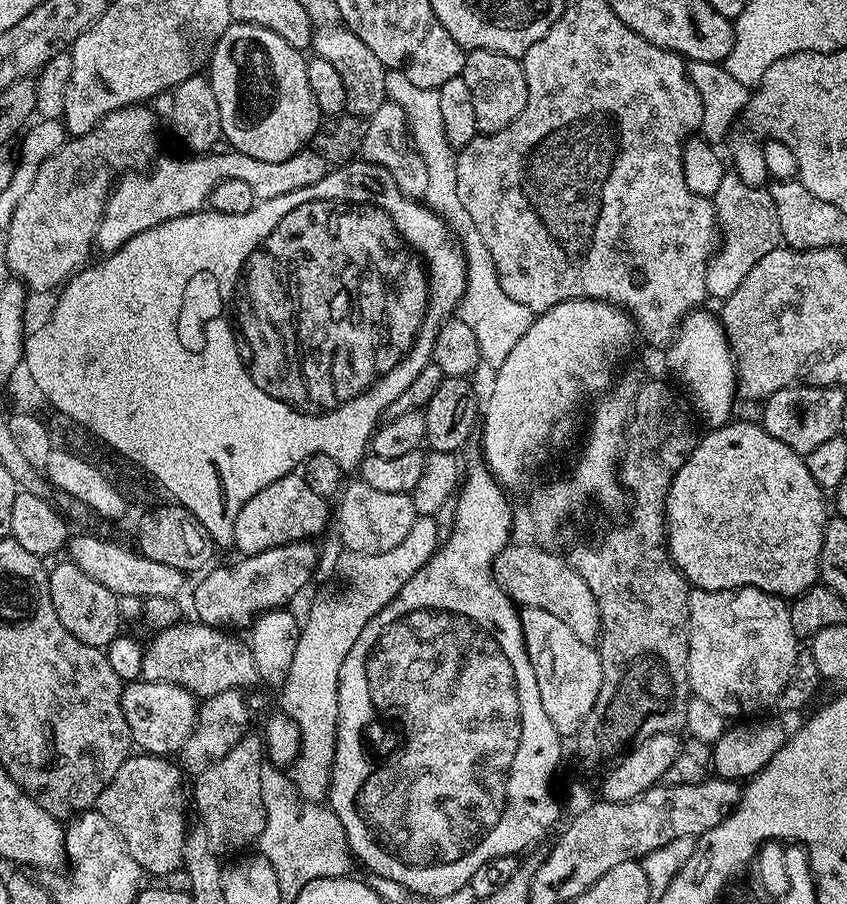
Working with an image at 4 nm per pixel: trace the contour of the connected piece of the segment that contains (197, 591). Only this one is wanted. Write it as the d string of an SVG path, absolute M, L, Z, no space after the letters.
M297 540L241 557L240 561L230 566L209 569L192 592L195 619L212 627L246 628L261 613L287 607L287 603L309 582L318 564L318 550L314 545L313 541Z

